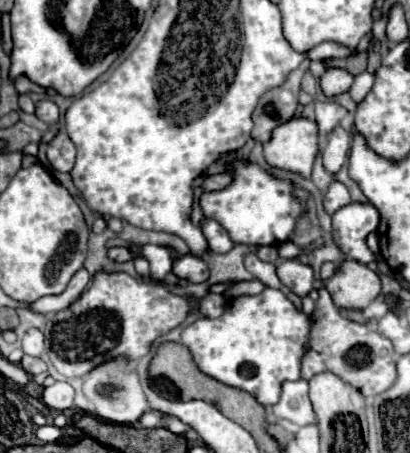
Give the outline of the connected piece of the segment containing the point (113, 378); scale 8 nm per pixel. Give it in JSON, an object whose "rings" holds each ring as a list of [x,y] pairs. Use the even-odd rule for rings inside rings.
{"rings":[[[113,359],[109,363],[103,363],[101,367],[97,367],[97,371],[91,371],[85,377],[83,391],[93,401],[95,413],[107,421],[135,423],[149,409],[149,403],[141,391],[137,375],[127,371],[127,359]]]}

